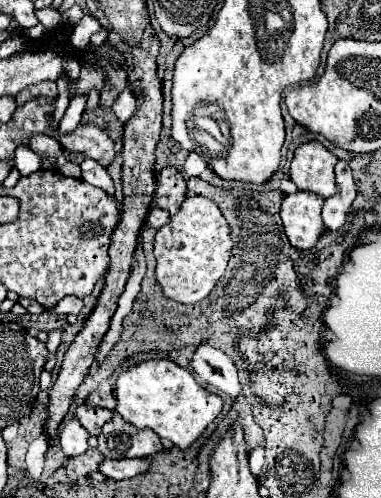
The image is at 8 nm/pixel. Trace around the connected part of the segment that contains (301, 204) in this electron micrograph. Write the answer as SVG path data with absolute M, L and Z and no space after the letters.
M311 192L287 194L281 204L281 220L285 234L293 248L309 250L317 244L319 236L325 232L321 220L323 200Z

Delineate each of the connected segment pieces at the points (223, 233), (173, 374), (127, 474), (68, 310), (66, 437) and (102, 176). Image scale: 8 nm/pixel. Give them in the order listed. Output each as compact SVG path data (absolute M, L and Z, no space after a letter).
M189 194L181 210L171 216L171 222L165 224L155 236L155 276L163 288L163 294L183 304L195 304L209 296L227 268L231 248L231 228L219 206L209 198Z
M149 360L131 366L119 374L113 394L119 402L115 410L123 420L135 428L151 428L163 442L171 442L183 452L189 450L197 438L201 438L205 428L223 408L221 396L199 386L187 368L181 368L171 360Z
M105 460L99 468L101 474L105 474L111 480L129 480L139 474L145 474L149 470L149 460Z
M67 296L67 298L63 298L63 300L57 304L55 312L61 314L61 316L67 316L67 314L75 314L75 316L77 316L77 314L81 312L81 308L83 308L81 298L77 298L77 296Z
M75 418L69 420L69 424L65 424L65 428L63 428L61 436L59 436L61 448L63 448L63 452L65 452L69 458L83 454L83 452L89 448L87 440L89 440L89 432L87 432L87 430L79 424L79 420L75 420Z
M87 158L83 164L81 164L81 178L85 180L85 182L89 182L89 184L95 184L95 186L99 186L99 188L103 188L105 192L109 192L109 194L114 194L115 187L113 180L109 174L107 174L107 170L101 166L101 164L97 164L95 160L91 160L91 158Z

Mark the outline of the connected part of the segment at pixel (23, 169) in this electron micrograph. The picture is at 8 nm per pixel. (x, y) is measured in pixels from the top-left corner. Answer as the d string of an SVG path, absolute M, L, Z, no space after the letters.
M17 148L15 152L15 168L21 176L29 176L39 170L39 156L29 148Z

